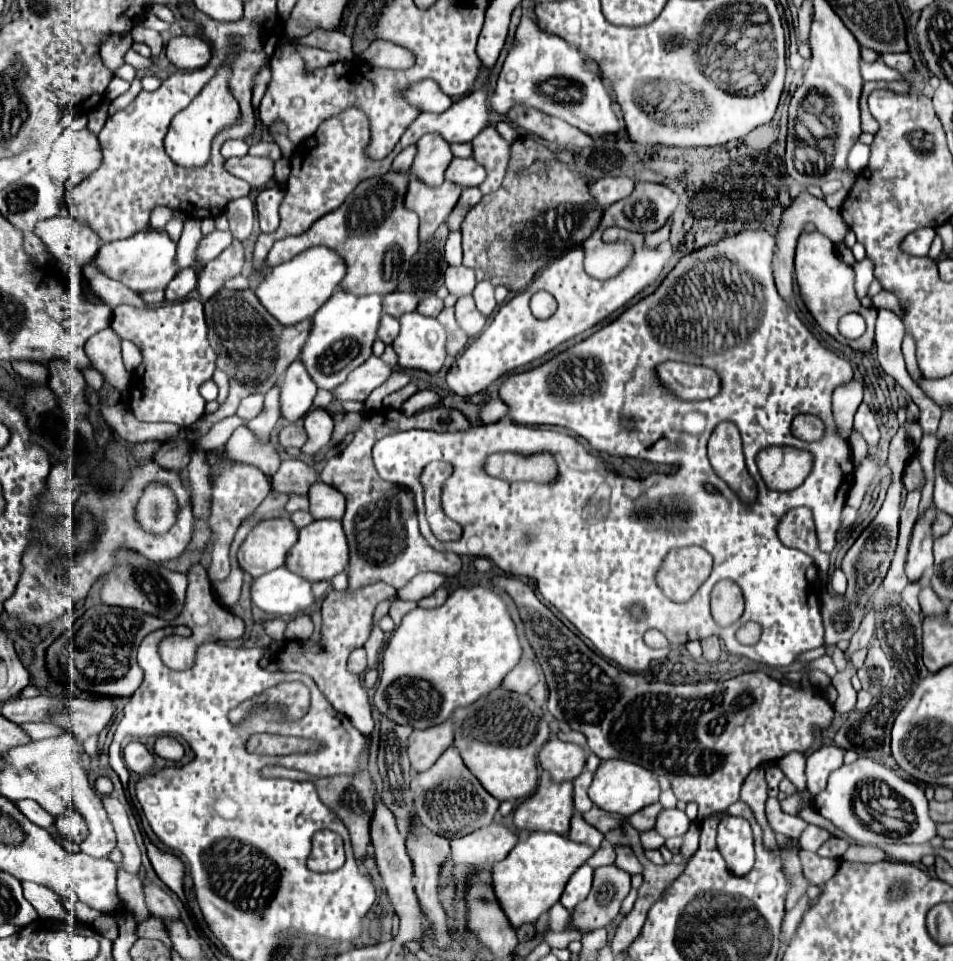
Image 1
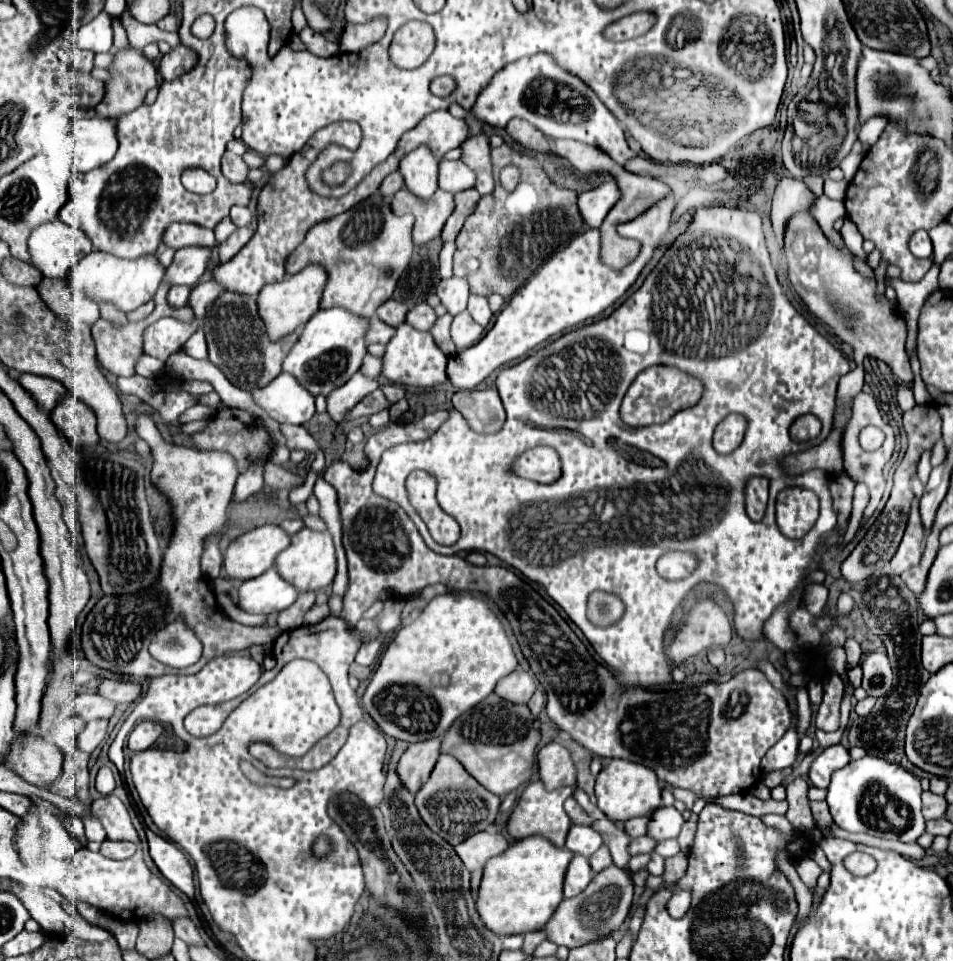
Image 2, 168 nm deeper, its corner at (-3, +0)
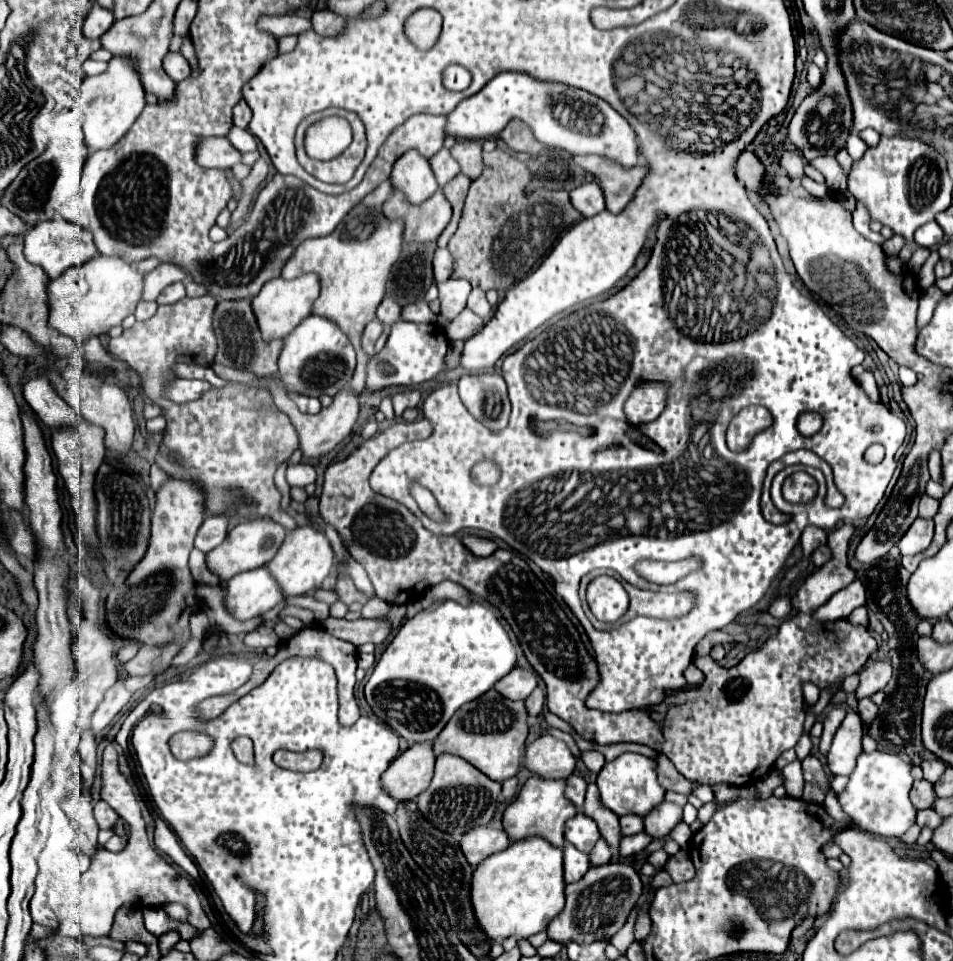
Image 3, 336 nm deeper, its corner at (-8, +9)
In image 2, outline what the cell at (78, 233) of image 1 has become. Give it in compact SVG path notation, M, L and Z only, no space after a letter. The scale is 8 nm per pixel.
M55 220L37 226L29 238L29 252L33 266L37 266L43 276L67 278L69 270L87 254L91 254L93 244L83 230L71 228L69 224Z

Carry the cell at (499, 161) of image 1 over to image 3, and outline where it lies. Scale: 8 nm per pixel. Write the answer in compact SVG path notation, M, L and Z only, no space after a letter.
M458 141L452 149L450 149L452 157L458 161L460 171L470 177L470 179L478 179L482 175L484 163L482 163L482 141Z

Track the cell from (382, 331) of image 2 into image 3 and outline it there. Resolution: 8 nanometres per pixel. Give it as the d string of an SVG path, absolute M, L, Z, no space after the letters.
M376 319L366 325L366 329L364 329L364 333L362 333L362 349L364 349L366 355L376 355L374 345L376 345L382 329L384 329L384 325L382 325L380 321L376 321Z

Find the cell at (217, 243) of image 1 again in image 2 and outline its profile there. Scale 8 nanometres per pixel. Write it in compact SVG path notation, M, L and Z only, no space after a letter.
M187 246L177 250L173 264L165 272L165 280L171 286L175 284L193 286L207 270L211 262L211 254L213 254L213 248L207 248L207 246Z

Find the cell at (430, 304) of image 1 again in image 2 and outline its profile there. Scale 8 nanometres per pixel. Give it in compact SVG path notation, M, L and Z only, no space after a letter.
M421 302L417 304L413 310L409 310L407 314L407 322L411 326L415 326L417 330L431 330L431 326L435 324L437 316L435 316L435 310L427 304L427 302Z

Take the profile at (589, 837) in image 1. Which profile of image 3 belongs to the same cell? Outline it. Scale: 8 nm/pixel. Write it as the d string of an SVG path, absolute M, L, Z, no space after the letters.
M576 813L570 821L566 821L564 837L576 849L580 849L584 853L590 853L592 847L596 845L596 841L600 839L600 831L598 831L596 821L592 821L584 813Z

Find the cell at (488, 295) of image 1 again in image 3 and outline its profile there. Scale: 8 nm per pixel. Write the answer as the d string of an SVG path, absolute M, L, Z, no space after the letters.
M472 289L470 297L468 297L468 307L470 307L476 315L480 315L480 317L484 317L484 319L488 319L488 317L492 315L492 305L488 303L488 299L486 299L486 295L484 295L482 289Z

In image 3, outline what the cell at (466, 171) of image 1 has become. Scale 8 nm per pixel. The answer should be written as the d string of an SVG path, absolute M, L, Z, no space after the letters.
M440 149L428 161L430 161L430 167L432 167L432 171L434 171L436 181L438 181L440 187L444 187L450 179L454 179L460 173L460 165L450 157L448 149Z

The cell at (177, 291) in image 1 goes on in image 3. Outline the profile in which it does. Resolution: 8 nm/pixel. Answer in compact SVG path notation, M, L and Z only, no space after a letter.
M174 283L174 285L168 285L156 299L158 305L170 305L170 303L176 303L180 299L186 297L186 289L184 289L184 283Z

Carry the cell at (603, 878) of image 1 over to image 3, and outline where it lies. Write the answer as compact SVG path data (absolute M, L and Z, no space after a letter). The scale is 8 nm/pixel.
M608 863L600 867L590 867L588 873L564 887L566 891L566 907L554 921L550 921L546 933L548 939L556 943L594 943L594 941L610 941L614 933L622 929L630 911L636 907L642 895L642 881L638 873L626 863Z

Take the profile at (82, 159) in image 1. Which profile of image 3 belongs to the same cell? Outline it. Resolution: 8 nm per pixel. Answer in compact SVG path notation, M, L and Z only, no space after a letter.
M112 57L108 69L96 77L86 77L82 83L84 93L84 135L90 151L110 149L132 127L136 117L146 105L146 91L136 71L134 57Z

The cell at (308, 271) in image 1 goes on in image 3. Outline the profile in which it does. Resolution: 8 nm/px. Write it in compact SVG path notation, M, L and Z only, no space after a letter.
M306 273L292 281L286 281L282 277L268 281L262 287L262 291L252 299L252 309L256 315L258 327L262 329L262 339L264 341L284 339L304 317L310 315L312 305L318 299L318 293L320 293L320 283L318 283L318 277L312 273Z

